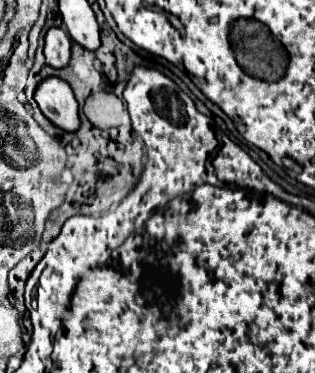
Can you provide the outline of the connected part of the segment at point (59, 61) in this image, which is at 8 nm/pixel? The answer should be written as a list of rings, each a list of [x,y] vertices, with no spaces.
[[[49,28],[45,36],[45,58],[53,68],[65,68],[71,60],[71,38],[65,28]]]

